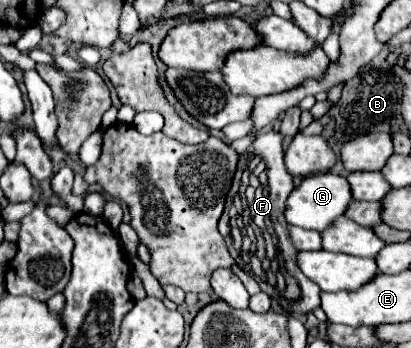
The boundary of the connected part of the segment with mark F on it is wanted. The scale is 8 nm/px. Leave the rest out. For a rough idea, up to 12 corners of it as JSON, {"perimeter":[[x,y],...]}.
{"perimeter":[[284,135],[238,157],[220,233],[288,317],[320,307],[296,265]]}

